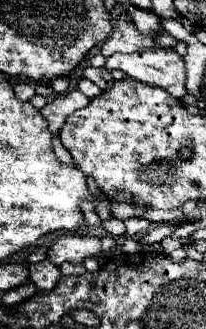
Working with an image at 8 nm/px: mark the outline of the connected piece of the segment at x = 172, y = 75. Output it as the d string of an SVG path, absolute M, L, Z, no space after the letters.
M144 49L136 53L116 53L106 59L106 69L120 69L130 77L148 81L182 99L186 93L184 59L172 49Z

